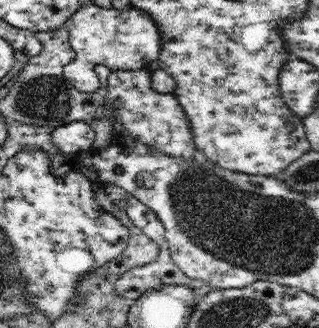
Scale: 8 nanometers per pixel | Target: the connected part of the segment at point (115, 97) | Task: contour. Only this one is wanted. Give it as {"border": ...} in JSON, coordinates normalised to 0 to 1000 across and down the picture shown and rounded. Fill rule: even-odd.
{"border":[[[470,210],[420,216],[348,213],[339,232],[342,277],[326,320],[354,314],[361,329],[357,405],[408,415],[495,451],[514,470],[583,488],[627,479],[611,448],[596,378],[580,338],[536,284],[492,284],[473,271]]]}

